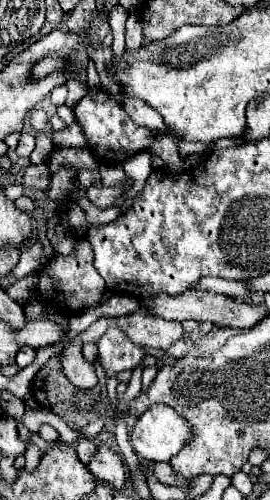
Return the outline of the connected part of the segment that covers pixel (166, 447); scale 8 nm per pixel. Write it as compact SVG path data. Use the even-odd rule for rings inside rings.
M152 405L134 423L130 443L144 461L170 461L188 441L190 429L168 405Z

